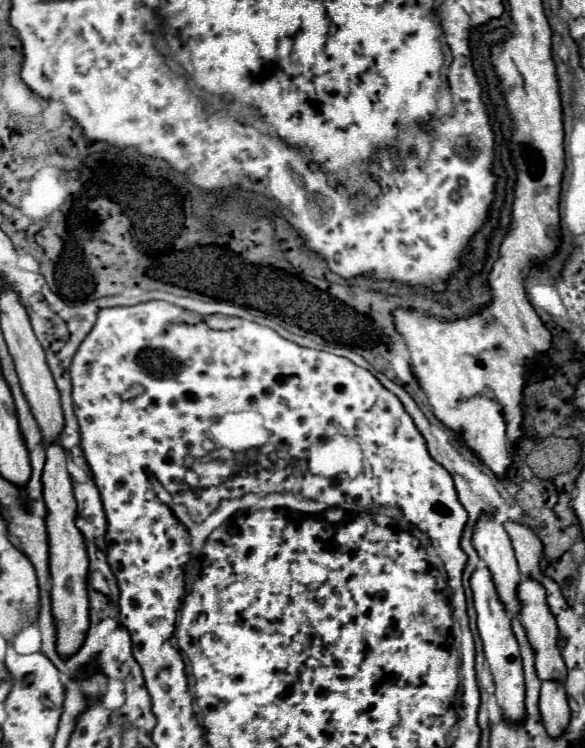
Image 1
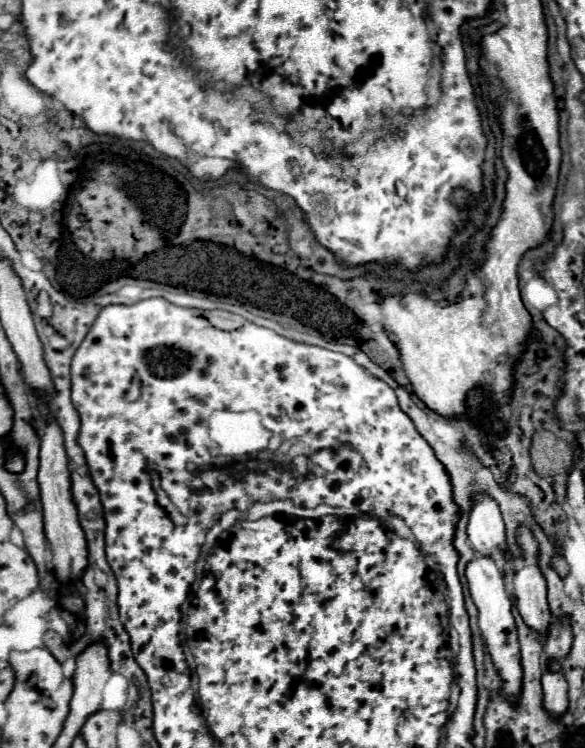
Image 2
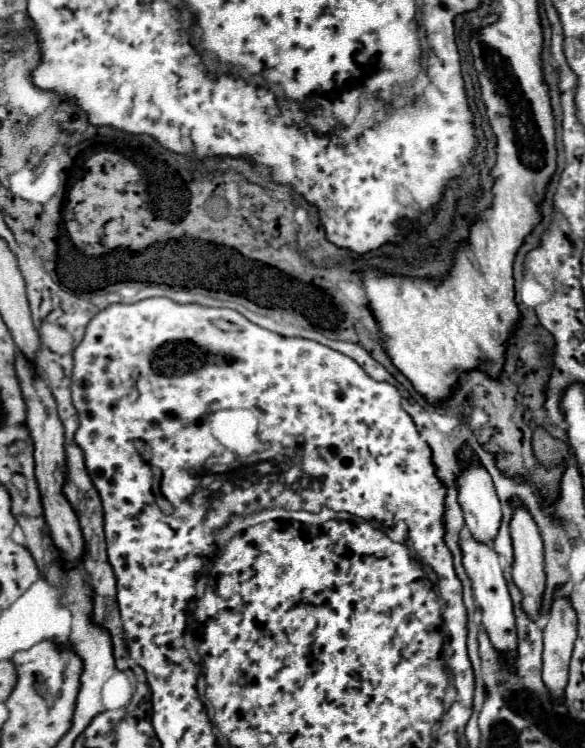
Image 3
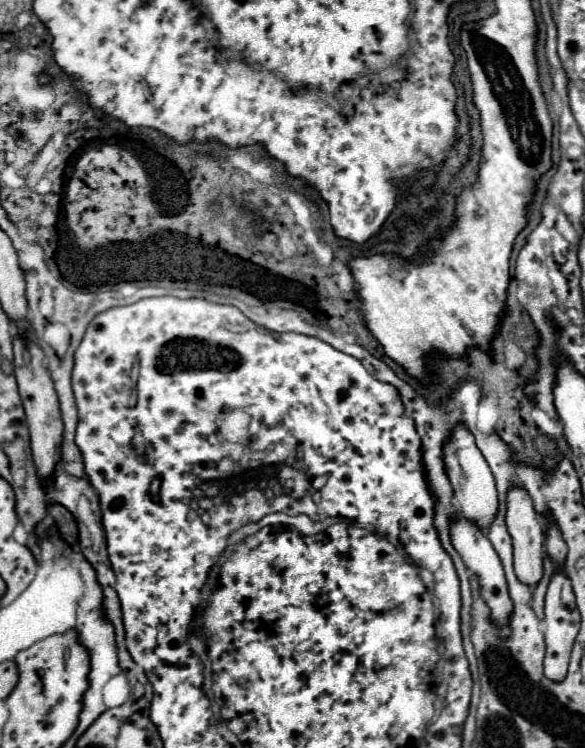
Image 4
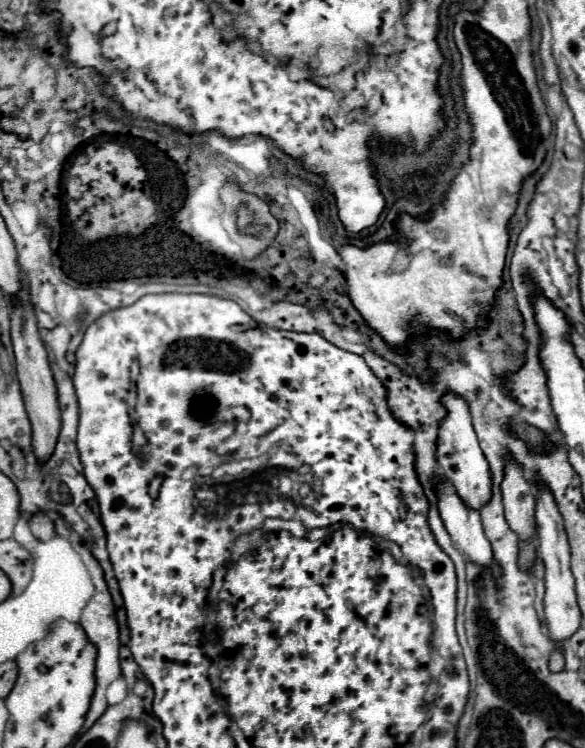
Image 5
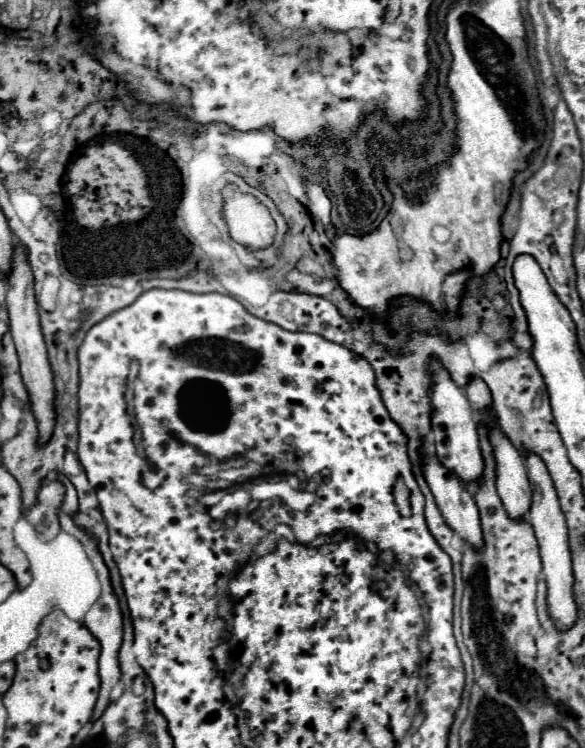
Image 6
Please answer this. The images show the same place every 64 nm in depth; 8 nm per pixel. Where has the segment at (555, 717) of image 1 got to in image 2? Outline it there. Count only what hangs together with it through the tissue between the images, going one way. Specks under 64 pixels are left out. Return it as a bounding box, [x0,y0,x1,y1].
[542,666,568,716]

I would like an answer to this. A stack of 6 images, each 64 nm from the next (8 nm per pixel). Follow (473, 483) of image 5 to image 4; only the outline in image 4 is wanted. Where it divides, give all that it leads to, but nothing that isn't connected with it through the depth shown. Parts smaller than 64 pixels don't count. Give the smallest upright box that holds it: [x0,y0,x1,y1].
[444,424,498,528]

